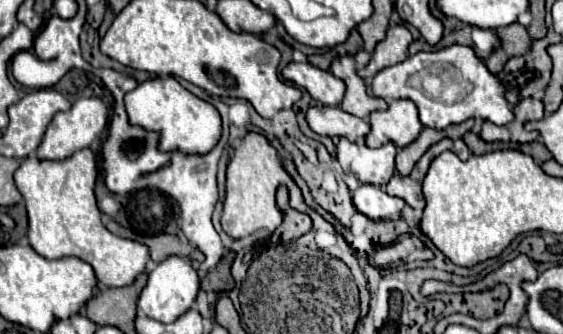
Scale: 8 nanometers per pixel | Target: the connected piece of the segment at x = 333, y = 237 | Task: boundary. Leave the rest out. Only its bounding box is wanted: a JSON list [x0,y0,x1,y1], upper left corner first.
[299,213,371,316]

